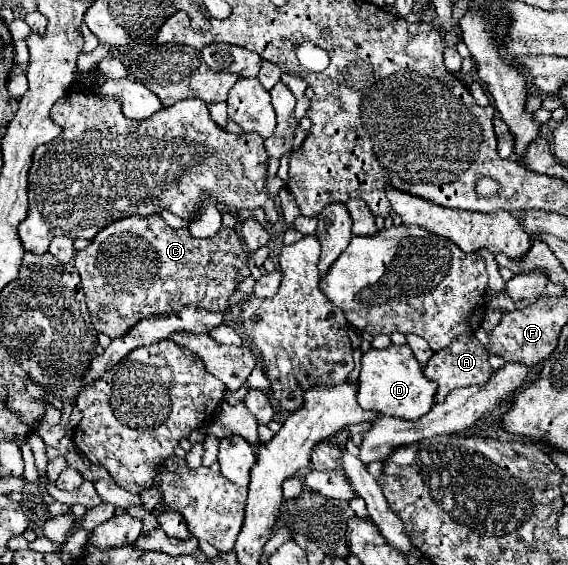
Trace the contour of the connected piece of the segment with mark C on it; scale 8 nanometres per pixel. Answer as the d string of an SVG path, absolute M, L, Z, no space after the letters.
M159 214L129 216L105 226L85 250L75 254L73 264L81 276L91 322L97 332L103 332L109 338L123 336L145 316L181 312L185 304L197 304L197 308L205 308L209 312L223 312L229 306L229 298L237 292L237 286L251 274L247 268L247 254L235 230L221 228L217 236L199 240L193 238L187 228L169 228Z

